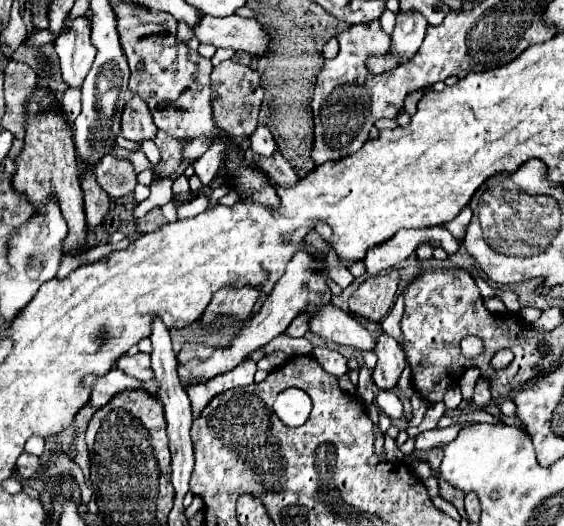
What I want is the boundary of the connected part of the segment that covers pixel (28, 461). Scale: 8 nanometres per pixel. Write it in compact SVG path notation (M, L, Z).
M26 452L16 462L16 468L18 468L18 472L20 472L22 478L34 478L34 476L38 476L38 472L42 470L42 466L44 466L44 460L40 456L32 456L32 454L26 454Z

